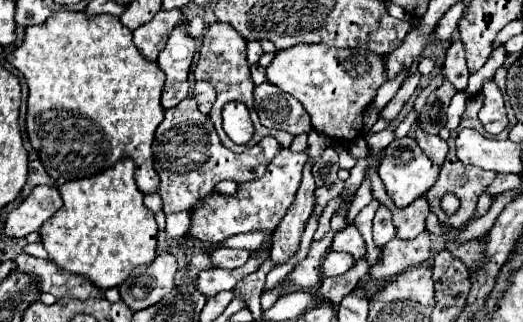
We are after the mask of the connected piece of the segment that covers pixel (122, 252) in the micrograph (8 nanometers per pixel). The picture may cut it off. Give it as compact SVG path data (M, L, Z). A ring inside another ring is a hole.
M132 159L118 161L114 167L106 169L100 175L78 179L78 181L68 181L60 185L60 195L64 201L62 209L40 229L42 245L48 251L48 259L56 263L60 269L88 277L88 281L98 285L98 289L106 291L110 287L120 285L132 273L132 269L152 263L152 259L156 257L158 225L154 221L154 213L146 209L142 201L144 195L136 187Z

